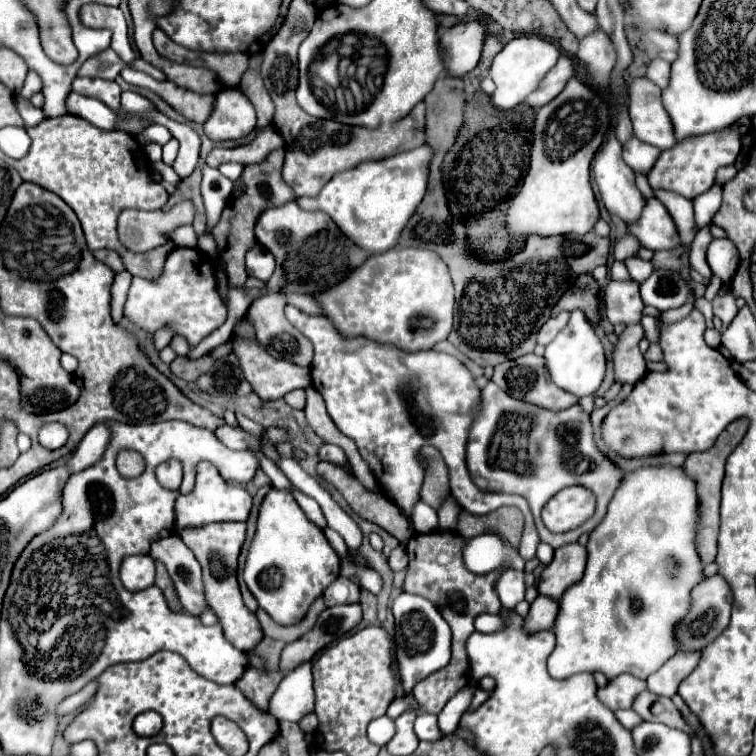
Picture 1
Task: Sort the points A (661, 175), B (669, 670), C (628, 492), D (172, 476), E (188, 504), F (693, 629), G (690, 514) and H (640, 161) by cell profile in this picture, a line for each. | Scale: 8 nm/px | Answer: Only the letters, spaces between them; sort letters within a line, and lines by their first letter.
A
B
C G
D
E
F
H

